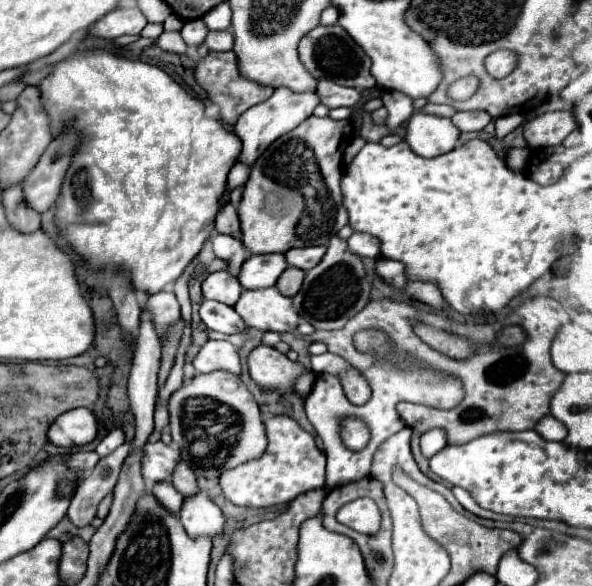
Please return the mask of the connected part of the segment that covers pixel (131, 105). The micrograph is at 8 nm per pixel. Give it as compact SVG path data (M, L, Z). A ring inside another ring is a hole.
M88 51L88 53L74 53L66 57L64 61L56 63L54 73L48 75L40 85L42 91L42 101L46 105L48 115L52 117L52 135L56 135L62 127L64 121L74 119L74 129L84 137L82 145L76 149L76 155L72 159L72 165L66 173L64 185L62 185L62 197L58 203L56 211L56 223L62 229L64 237L72 243L72 247L94 267L94 269L106 269L110 267L112 271L118 271L118 267L130 267L130 275L134 275L134 289L144 291L144 293L158 293L166 285L174 283L184 269L198 257L202 247L206 245L208 239L212 239L216 231L216 215L222 209L222 195L226 191L226 177L232 165L238 161L238 153L242 149L242 141L234 135L228 133L218 119L212 119L204 113L204 105L188 95L168 73L164 73L160 67L140 63L140 61L130 61L124 57L116 57L114 53L108 51Z

